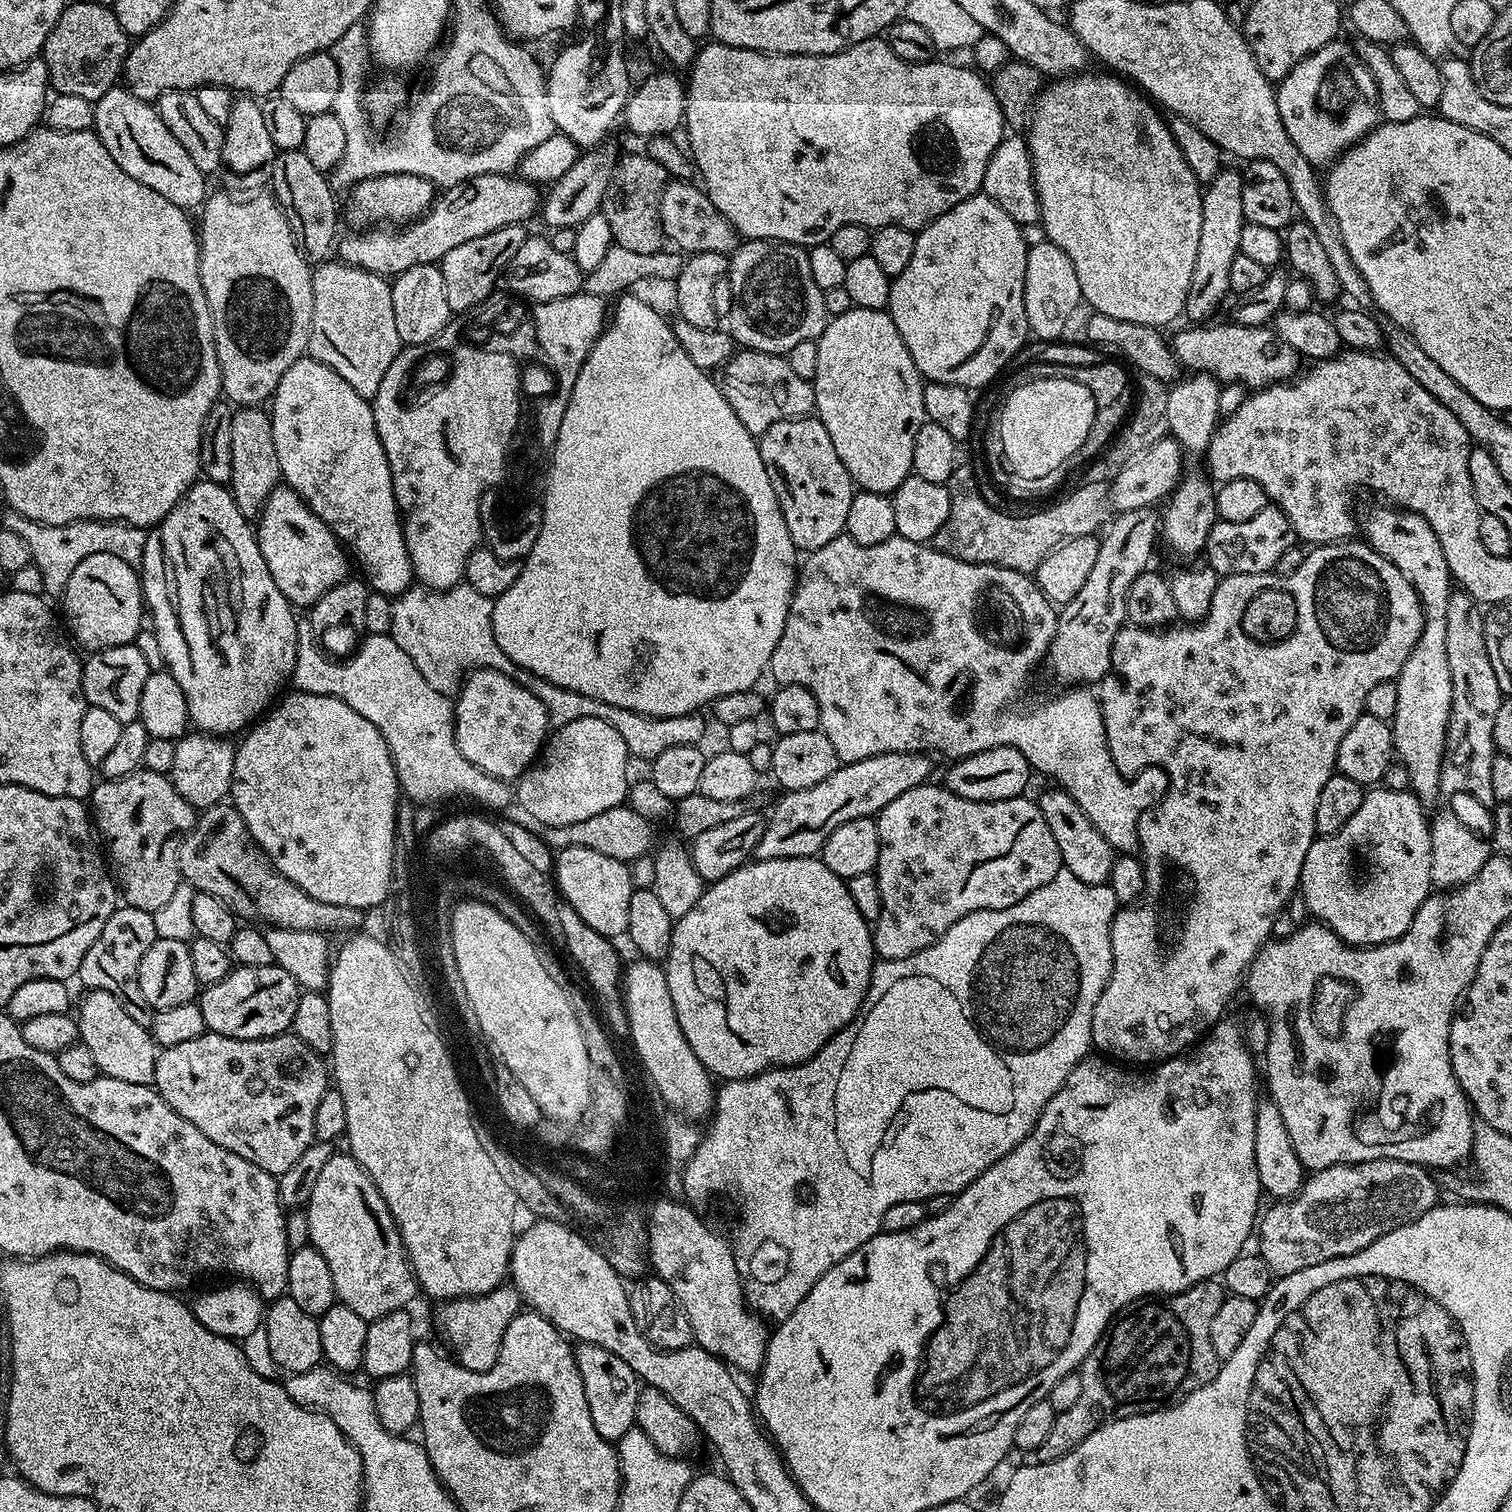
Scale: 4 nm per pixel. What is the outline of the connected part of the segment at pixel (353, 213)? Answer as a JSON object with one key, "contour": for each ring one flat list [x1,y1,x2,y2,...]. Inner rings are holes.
{"contour":[[397,172,389,176,372,176,369,180,359,180,347,189,348,201,345,204,343,201,342,204,342,220,343,223,345,220,352,230,368,230,376,225,388,226,384,224,408,226,428,215,437,195,437,185,430,183,426,178]]}

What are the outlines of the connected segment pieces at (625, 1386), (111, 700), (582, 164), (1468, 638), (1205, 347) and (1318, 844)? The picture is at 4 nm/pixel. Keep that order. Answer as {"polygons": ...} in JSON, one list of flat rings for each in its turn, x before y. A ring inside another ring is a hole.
{"polygons":[[[577,1343,574,1348,576,1365,586,1390,586,1402,590,1406,590,1418,594,1418,594,1426,601,1430,613,1428,616,1434,629,1432,636,1422,638,1410,638,1394,642,1387,639,1376,610,1350,597,1344]],[[135,643,102,648,91,653,89,660,83,661,80,677,84,699,91,707,108,711,120,724,129,724,140,715,142,682,146,682,150,665,144,652]],[[604,142,599,146,585,151,547,189,542,200,542,217,552,228,576,228,579,224,584,224,592,215,599,213,604,207,604,195,610,186,612,176,618,167,618,155,616,148,610,142]],[[1453,591,1446,606,1446,662,1450,662,1452,705,1444,743,1444,761,1440,767,1440,791,1445,797,1452,796,1455,792,1465,792,1476,800,1492,802,1494,790,1490,790,1490,762,1493,756,1497,755,1494,742,1494,718,1498,718,1502,693,1498,686,1498,678,1494,675,1494,666,1490,666,1490,654,1486,654,1485,619,1481,605,1473,601,1469,592]],[[1231,322,1225,323,1226,325,1215,324,1204,327,1188,326,1192,328,1184,328,1176,337,1171,337,1170,347,1185,369,1199,370,1215,376,1225,385,1239,384,1248,390,1283,384,1291,381,1301,371,1300,353,1282,342,1282,338,1278,338,1278,334,1271,327,1247,328]],[[1383,786,1365,791,1362,806,1354,810,1354,818,1333,836,1321,836,1312,841,1310,850,1302,862,1299,895,1304,895,1304,904,1313,912,1319,923,1326,924,1347,944,1366,948,1396,940,1414,922,1414,914,1433,891,1430,874,1432,861,1432,829,1429,817,1424,817,1425,805,1416,793,1399,792]]]}

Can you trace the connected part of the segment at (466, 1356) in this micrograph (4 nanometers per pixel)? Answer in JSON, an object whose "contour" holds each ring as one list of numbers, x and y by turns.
{"contour":[[501,1286,484,1296,463,1296,461,1300,445,1300,439,1305,440,1313,436,1320,440,1323,449,1346,456,1351,455,1359,459,1367,471,1372,485,1372,494,1366,506,1326,510,1326,521,1304,520,1293,515,1287]]}

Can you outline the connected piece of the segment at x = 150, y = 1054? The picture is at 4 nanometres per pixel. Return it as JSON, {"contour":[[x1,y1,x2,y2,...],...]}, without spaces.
{"contour":[[93,988,83,993,84,1001,80,1004,80,1040,94,1054,94,1062,98,1062,101,1073,110,1078,118,1078,131,1084,151,1085,156,1079,156,1058,158,1045,152,1038,149,1029,138,1026,126,1010,122,1010,122,1002,101,988]]}

